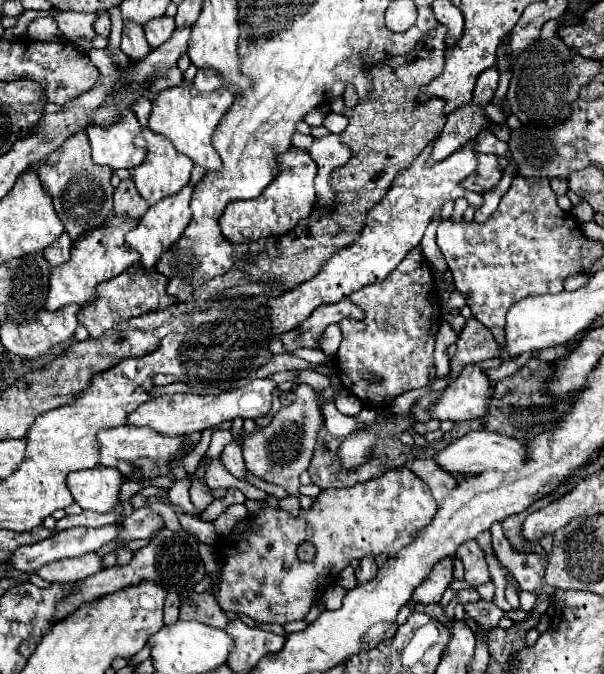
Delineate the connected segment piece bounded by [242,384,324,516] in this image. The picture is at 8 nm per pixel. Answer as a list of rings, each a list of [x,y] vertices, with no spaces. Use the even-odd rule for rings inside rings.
[[[298,384],[294,388],[296,400],[282,408],[268,426],[264,428],[256,428],[254,420],[244,420],[244,432],[246,432],[246,440],[244,440],[244,462],[246,468],[256,474],[258,478],[266,480],[266,482],[274,482],[274,484],[282,484],[284,488],[288,488],[288,496],[280,500],[280,506],[286,508],[288,514],[298,514],[300,512],[300,480],[298,476],[308,468],[314,446],[316,446],[316,434],[322,426],[322,414],[316,406],[316,392],[306,386],[306,384]]]

